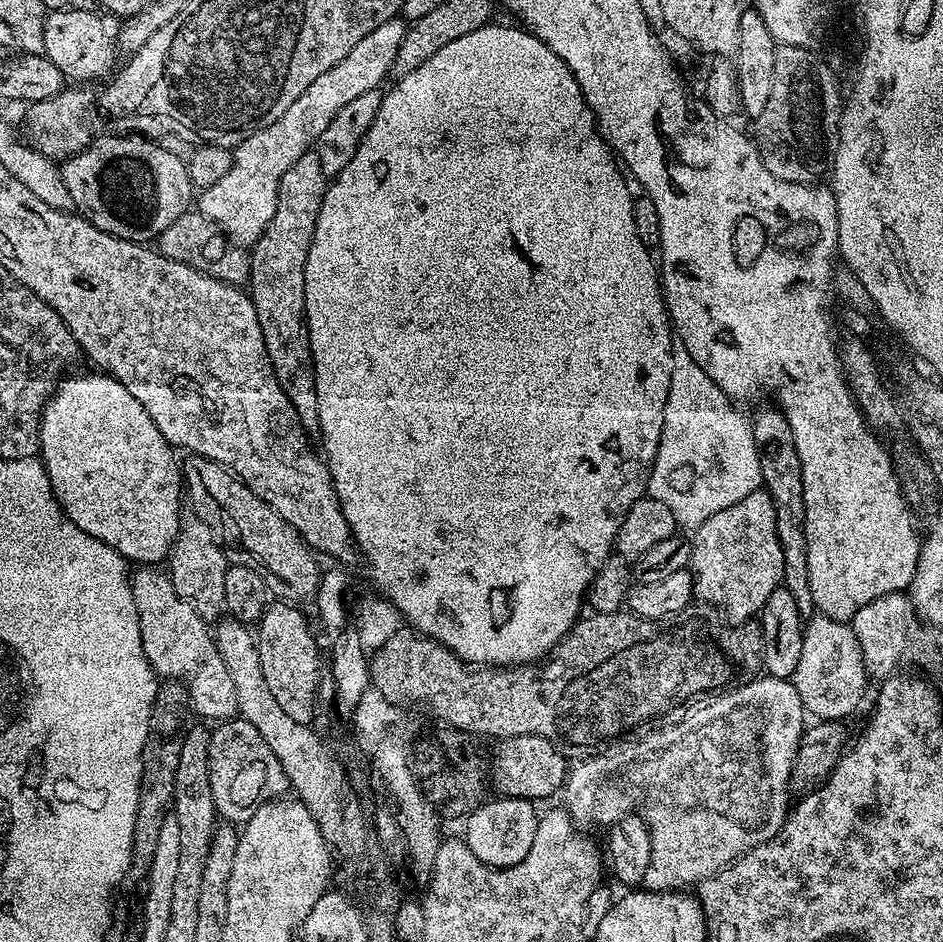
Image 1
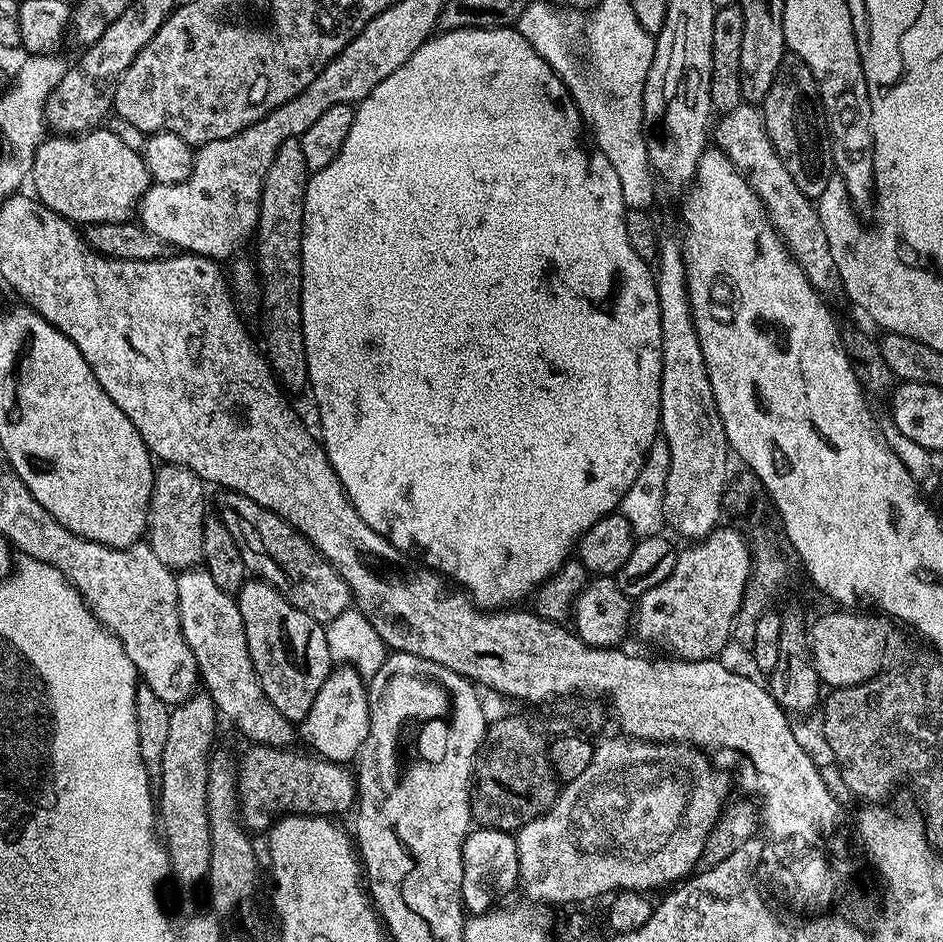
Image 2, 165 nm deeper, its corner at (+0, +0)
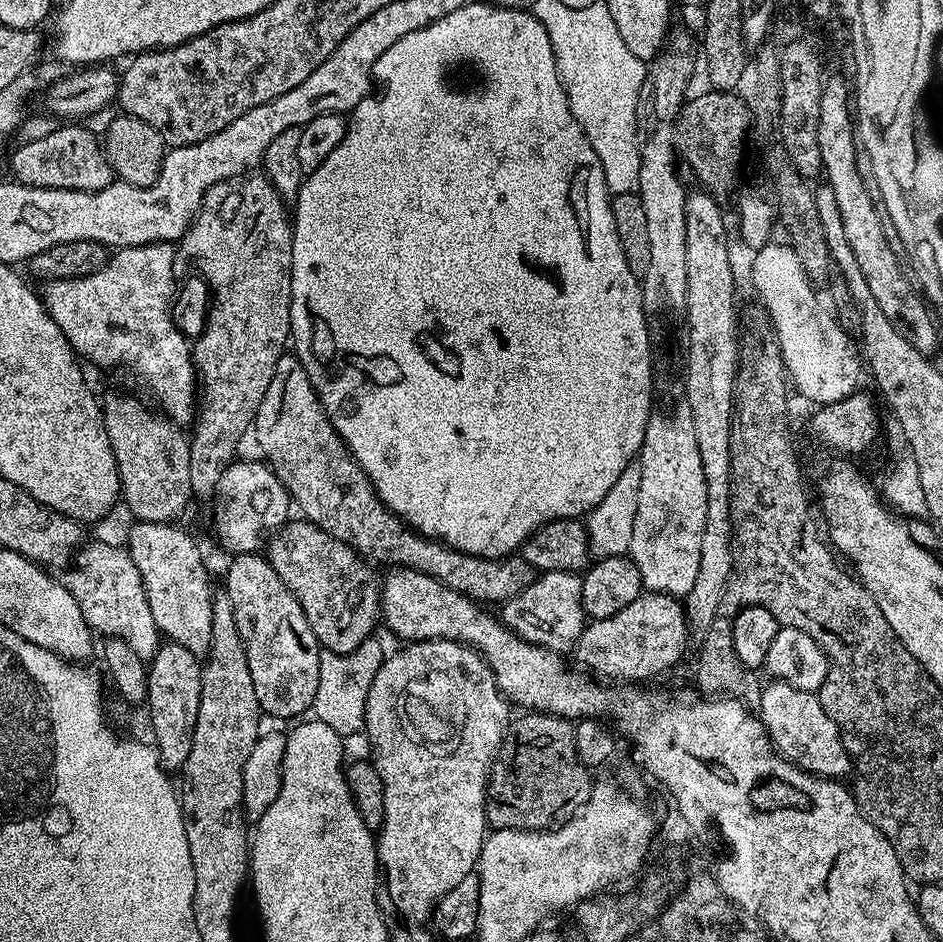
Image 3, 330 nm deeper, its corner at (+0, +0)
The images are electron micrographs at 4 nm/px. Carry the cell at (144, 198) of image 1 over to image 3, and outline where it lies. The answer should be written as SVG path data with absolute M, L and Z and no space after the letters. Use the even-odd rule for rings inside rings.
M68 122L54 130L54 134L36 142L17 147L12 156L12 172L17 181L31 188L65 188L97 192L114 183L114 173L106 158L98 136L85 126Z

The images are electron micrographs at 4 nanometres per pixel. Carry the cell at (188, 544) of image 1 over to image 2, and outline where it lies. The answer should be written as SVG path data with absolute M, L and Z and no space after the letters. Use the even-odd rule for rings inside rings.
M161 463L156 468L152 501L148 507L146 543L154 550L154 554L158 556L159 561L174 572L195 568L203 561L202 544L206 519L206 513L204 513L204 491L206 491L204 481L198 478L198 474L194 474L194 470L184 467L183 464Z

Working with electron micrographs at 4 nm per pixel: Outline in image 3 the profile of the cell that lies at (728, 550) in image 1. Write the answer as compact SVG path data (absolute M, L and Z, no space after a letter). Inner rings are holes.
M644 592L610 618L591 621L576 643L574 657L576 656L583 669L597 677L602 676L601 679L610 678L612 680L609 681L612 682L646 682L649 681L646 679L664 673L679 662L686 648L688 636L690 637L690 629L686 623L686 610L681 601L673 596Z

